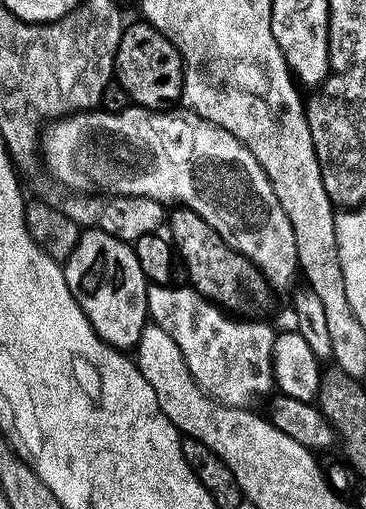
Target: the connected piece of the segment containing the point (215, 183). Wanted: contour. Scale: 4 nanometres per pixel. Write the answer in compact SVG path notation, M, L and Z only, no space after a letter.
M129 105L125 111L93 109L66 115L49 122L38 140L42 163L58 182L72 193L101 195L129 195L150 197L163 205L190 208L222 237L227 247L233 247L263 273L273 292L291 292L301 274L298 245L294 243L294 229L274 197L274 189L254 153L226 129L198 117L187 109L148 111L145 107Z

